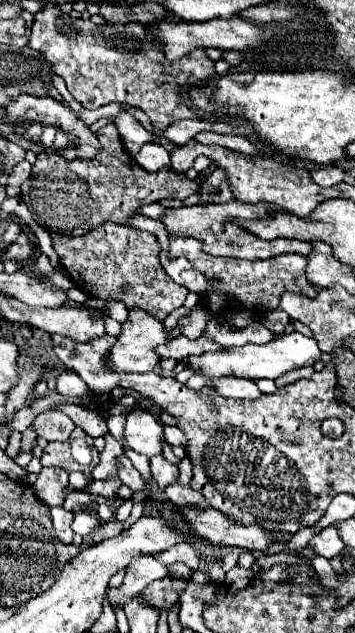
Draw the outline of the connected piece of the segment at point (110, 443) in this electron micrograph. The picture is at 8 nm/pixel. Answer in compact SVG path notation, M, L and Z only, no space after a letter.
M105 434L105 448L101 452L101 462L93 468L95 480L107 480L119 476L119 456L123 454L121 444L111 436Z

